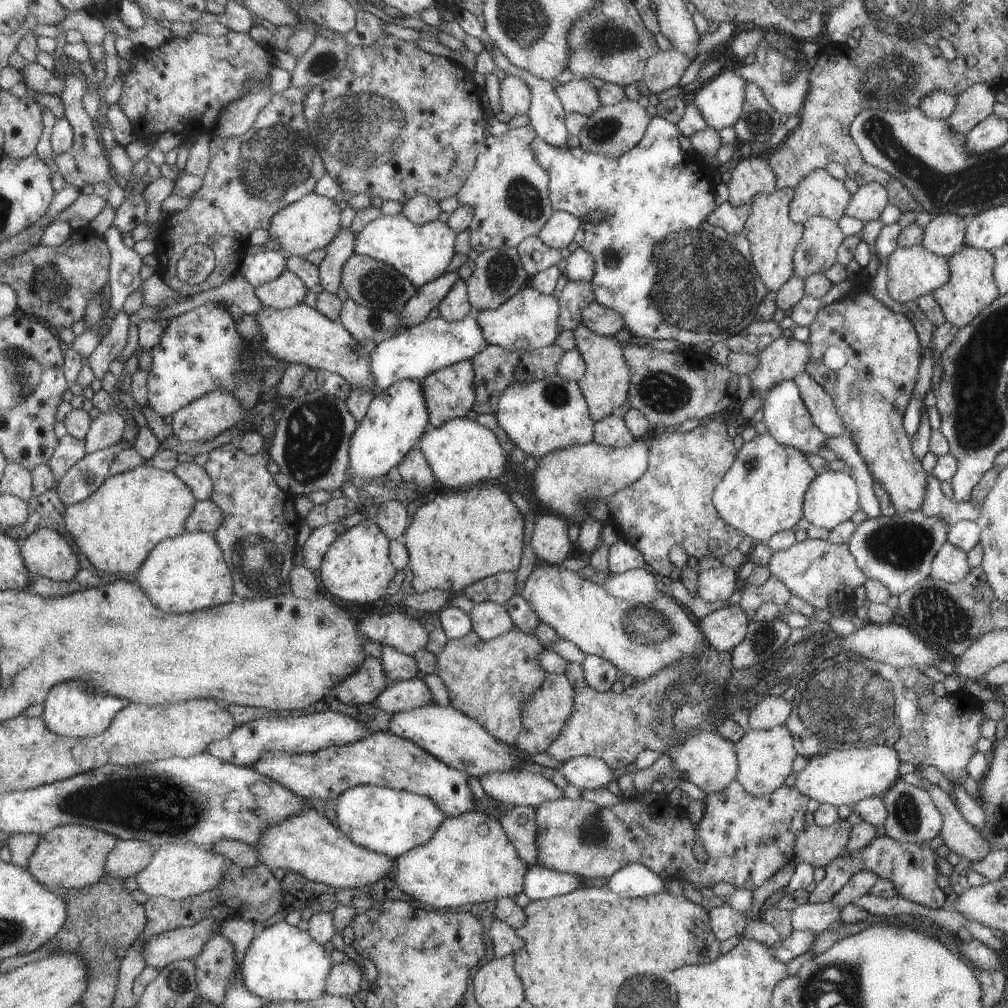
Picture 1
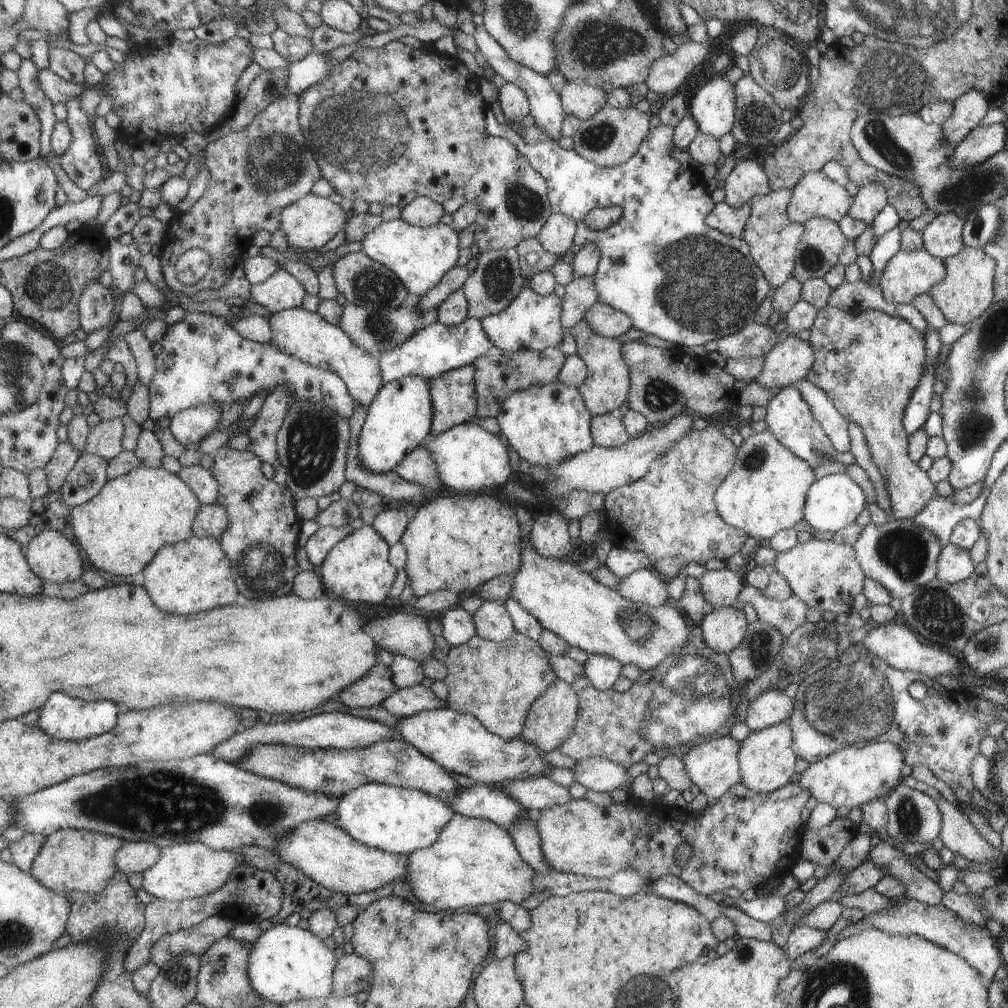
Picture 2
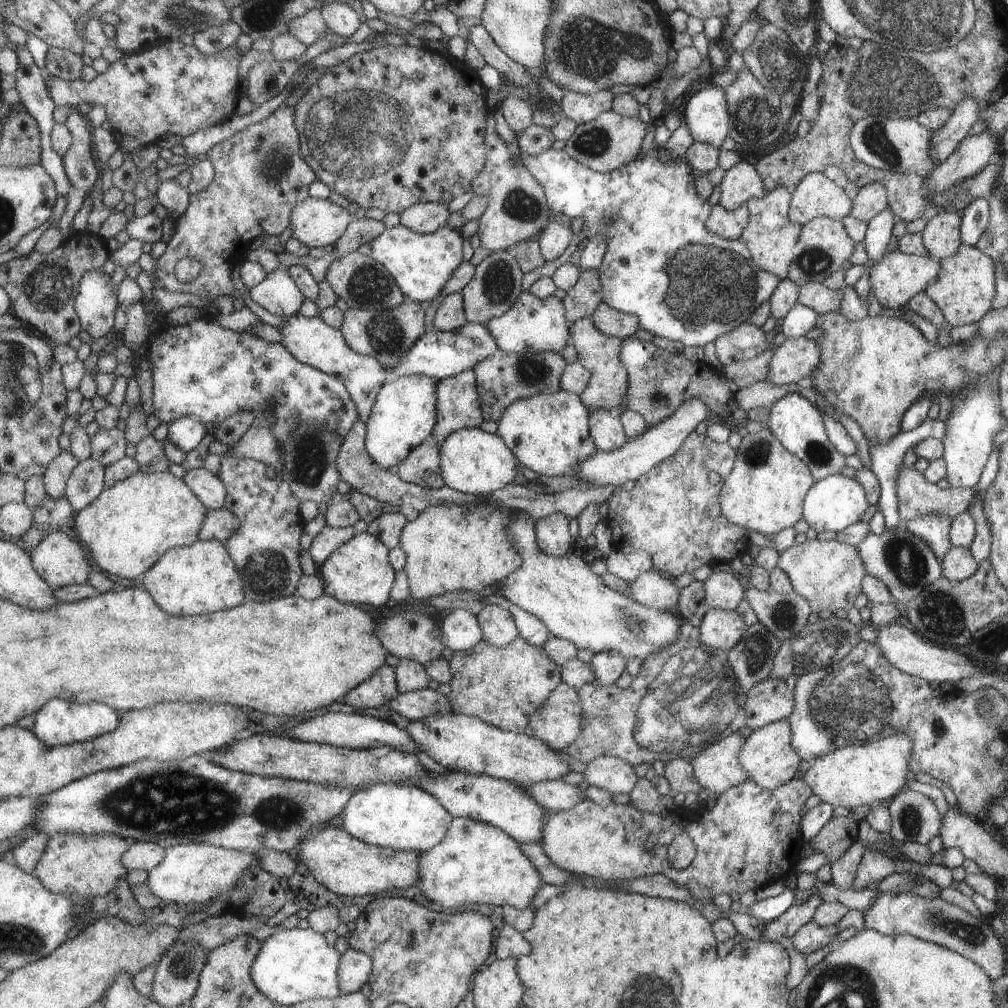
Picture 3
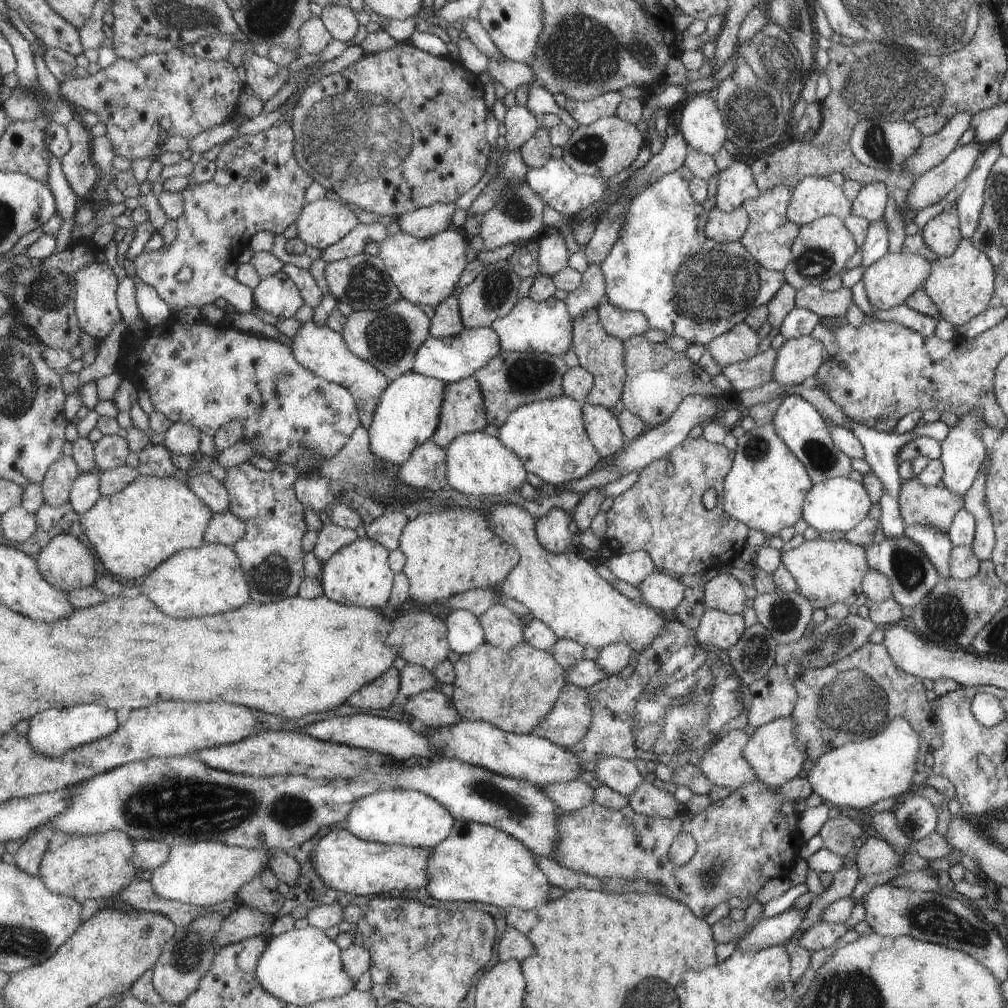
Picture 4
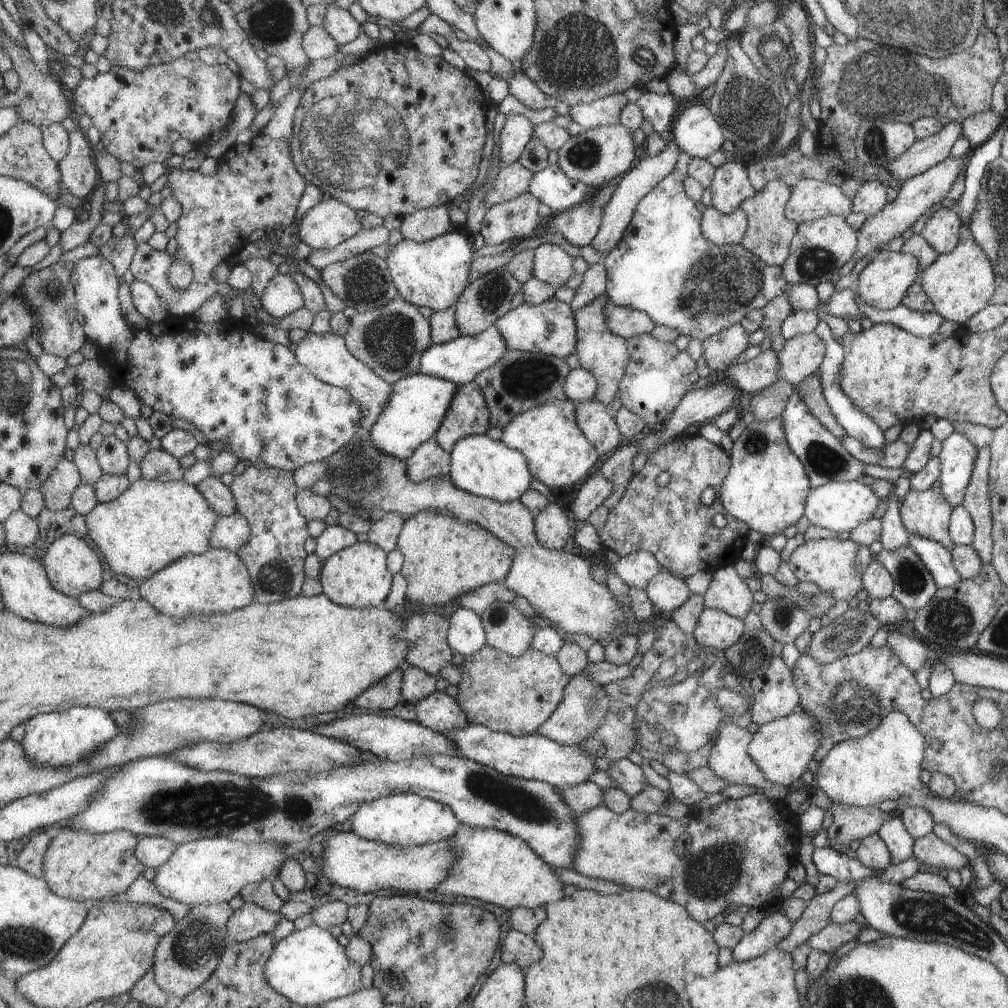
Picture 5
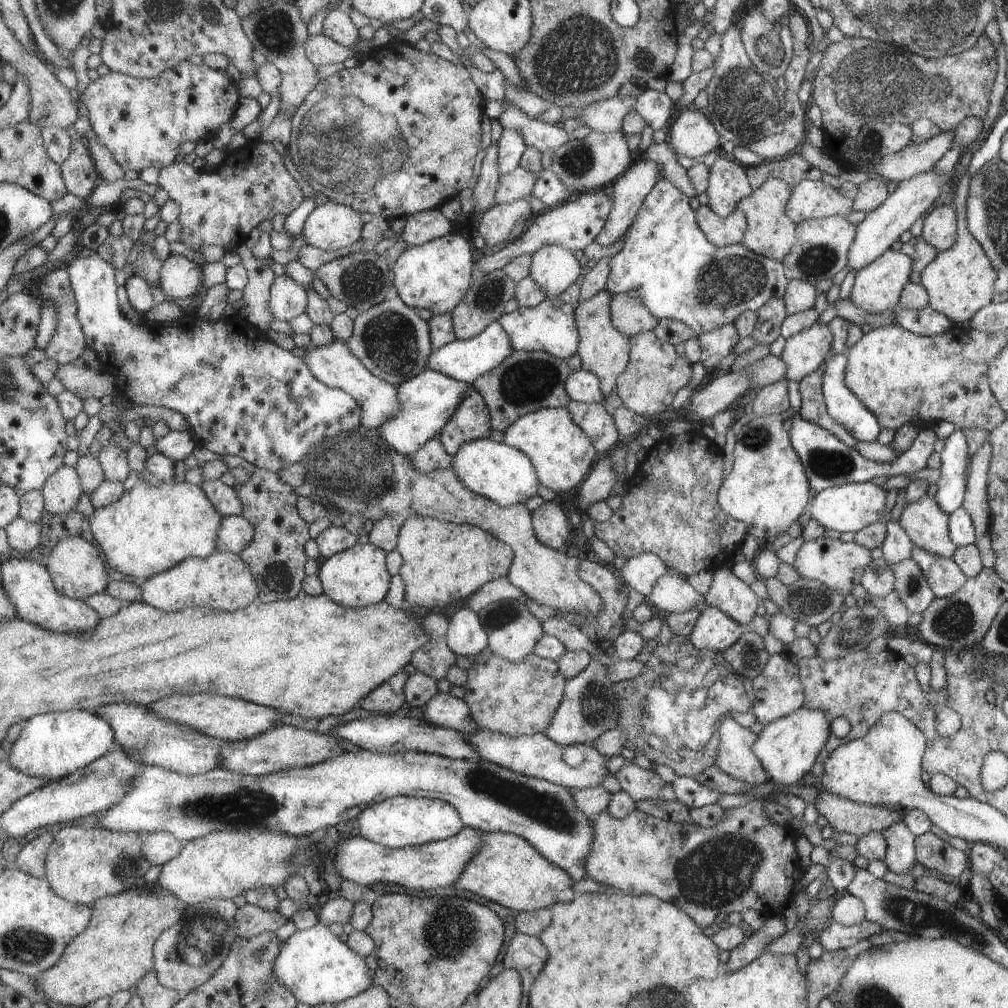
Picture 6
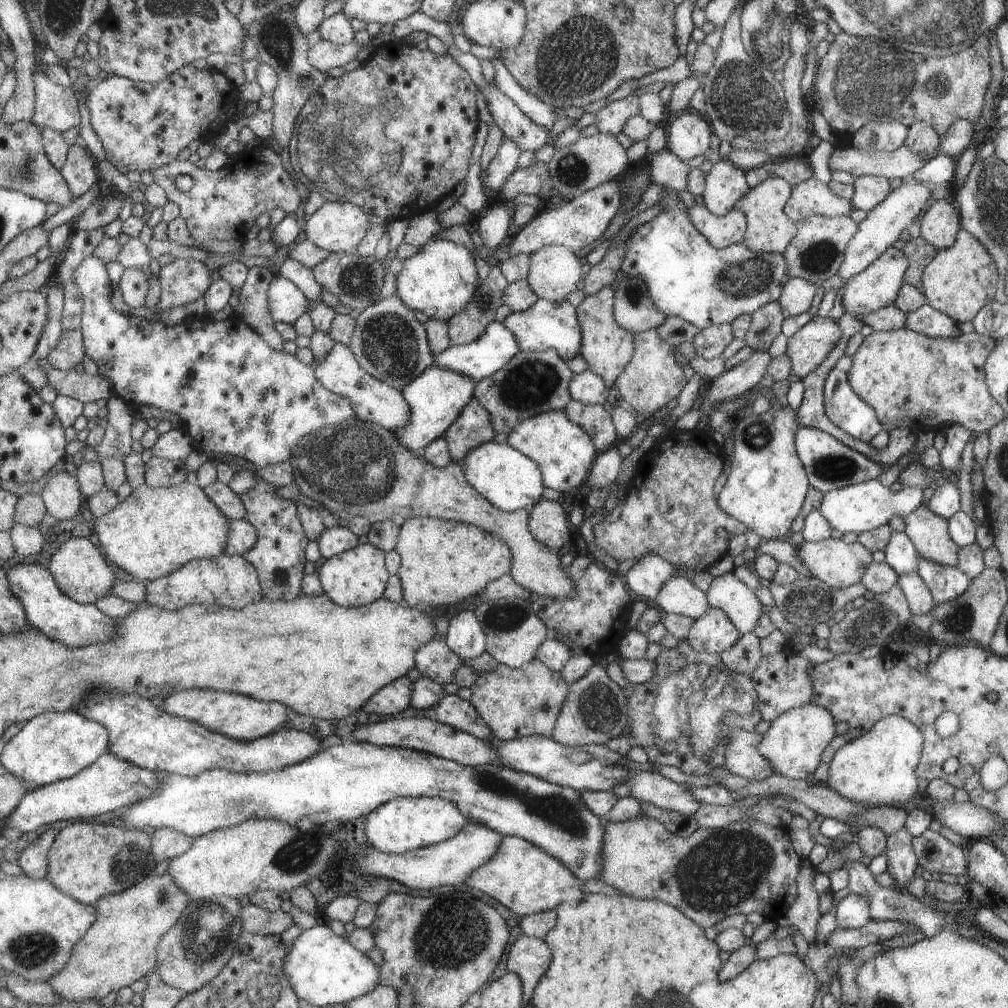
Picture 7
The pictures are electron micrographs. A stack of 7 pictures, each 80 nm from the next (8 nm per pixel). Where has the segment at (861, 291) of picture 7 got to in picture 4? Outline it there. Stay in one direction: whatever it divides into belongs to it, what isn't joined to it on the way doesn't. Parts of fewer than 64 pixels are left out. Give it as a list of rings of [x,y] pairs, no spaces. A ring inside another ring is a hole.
[[[887,251],[874,263],[866,265],[860,281],[864,284],[863,292],[871,306],[886,311],[903,303],[928,278],[929,271],[931,271],[930,262],[922,256]]]

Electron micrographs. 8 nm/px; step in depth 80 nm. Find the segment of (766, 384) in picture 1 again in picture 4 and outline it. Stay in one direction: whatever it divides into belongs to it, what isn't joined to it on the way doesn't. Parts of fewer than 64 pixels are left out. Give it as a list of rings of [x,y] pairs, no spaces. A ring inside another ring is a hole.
[[[801,335],[794,339],[785,339],[785,342],[776,350],[772,380],[780,385],[798,385],[808,376],[814,376],[820,364],[825,360],[822,342],[811,335]]]

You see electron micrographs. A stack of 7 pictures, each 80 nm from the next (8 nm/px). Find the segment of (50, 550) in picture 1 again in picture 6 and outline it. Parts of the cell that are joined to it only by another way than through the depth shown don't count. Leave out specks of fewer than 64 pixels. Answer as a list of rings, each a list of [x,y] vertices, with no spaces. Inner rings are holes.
[[[79,536],[64,538],[52,551],[47,559],[47,566],[52,574],[56,588],[74,599],[87,600],[91,595],[105,593],[109,586],[107,566],[101,558],[101,552],[95,544]]]

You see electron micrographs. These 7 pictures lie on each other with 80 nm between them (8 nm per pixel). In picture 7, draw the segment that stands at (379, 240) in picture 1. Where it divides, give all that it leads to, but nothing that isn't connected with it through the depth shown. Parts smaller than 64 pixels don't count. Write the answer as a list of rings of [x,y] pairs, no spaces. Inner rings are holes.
[[[445,236],[423,244],[413,256],[401,260],[401,270],[395,277],[395,295],[404,305],[436,320],[448,320],[457,315],[473,299],[477,287],[477,270],[473,264],[473,256],[463,246],[457,246]]]

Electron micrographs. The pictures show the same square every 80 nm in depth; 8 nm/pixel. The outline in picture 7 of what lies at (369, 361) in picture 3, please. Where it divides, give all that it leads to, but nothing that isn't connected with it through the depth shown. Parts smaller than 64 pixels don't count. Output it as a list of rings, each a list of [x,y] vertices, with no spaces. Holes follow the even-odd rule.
[[[335,343],[325,358],[321,362],[314,359],[313,365],[316,367],[316,376],[320,378],[321,385],[325,389],[352,401],[353,409],[356,412],[355,418],[358,420],[381,426],[389,431],[401,428],[409,420],[411,410],[401,396],[401,391],[369,376],[361,368],[347,345]]]

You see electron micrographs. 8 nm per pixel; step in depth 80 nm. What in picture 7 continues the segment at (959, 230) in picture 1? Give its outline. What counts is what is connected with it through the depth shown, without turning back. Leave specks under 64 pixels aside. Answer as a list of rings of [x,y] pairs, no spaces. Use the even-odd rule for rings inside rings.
[[[945,200],[929,203],[921,216],[919,237],[937,250],[951,247],[956,243],[955,232],[959,230],[959,218],[953,206]]]

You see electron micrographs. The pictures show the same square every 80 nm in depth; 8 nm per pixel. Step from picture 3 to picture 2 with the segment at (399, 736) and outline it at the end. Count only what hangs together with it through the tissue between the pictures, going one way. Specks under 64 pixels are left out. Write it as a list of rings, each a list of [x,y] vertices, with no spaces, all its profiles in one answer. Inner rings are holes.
[[[339,711],[323,712],[316,714],[298,722],[271,723],[265,725],[259,722],[249,729],[241,729],[239,733],[233,735],[231,739],[218,744],[211,752],[215,757],[234,763],[241,757],[248,755],[256,744],[286,744],[294,747],[305,747],[311,749],[352,749],[369,747],[378,741],[386,741],[398,738],[394,728],[389,728],[379,721],[356,717]]]

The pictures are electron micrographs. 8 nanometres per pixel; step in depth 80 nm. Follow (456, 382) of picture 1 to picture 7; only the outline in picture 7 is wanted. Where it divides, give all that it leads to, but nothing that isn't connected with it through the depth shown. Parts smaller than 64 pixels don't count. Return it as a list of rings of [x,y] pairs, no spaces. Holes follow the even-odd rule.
[[[475,394],[463,411],[453,420],[451,427],[444,433],[445,444],[452,462],[458,462],[469,451],[491,441],[495,435],[492,428],[491,414],[475,398]]]

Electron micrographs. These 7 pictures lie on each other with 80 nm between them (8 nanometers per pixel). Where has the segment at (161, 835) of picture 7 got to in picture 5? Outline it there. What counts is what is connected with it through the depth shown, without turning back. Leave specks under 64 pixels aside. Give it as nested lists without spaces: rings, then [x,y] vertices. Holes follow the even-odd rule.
[[[164,836],[142,837],[136,848],[136,855],[146,867],[156,870],[162,864],[169,862],[178,846],[174,840]]]

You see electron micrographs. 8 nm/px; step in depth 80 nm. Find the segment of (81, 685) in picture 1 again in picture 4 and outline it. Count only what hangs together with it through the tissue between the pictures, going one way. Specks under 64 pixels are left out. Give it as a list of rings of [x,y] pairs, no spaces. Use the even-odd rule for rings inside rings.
[[[91,703],[78,704],[72,707],[58,709],[53,707],[37,713],[29,721],[28,739],[33,750],[48,757],[62,757],[69,751],[86,744],[95,743],[99,739],[117,732],[123,721],[119,712]]]

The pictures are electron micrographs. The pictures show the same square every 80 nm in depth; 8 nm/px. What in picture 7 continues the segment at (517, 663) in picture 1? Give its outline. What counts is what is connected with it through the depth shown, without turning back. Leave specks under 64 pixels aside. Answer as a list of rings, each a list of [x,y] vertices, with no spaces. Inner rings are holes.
[[[535,658],[522,668],[509,668],[498,663],[492,670],[477,670],[470,690],[470,704],[492,730],[492,736],[499,740],[514,740],[530,735],[550,738],[565,696],[568,695],[568,685],[560,672],[555,672]]]

